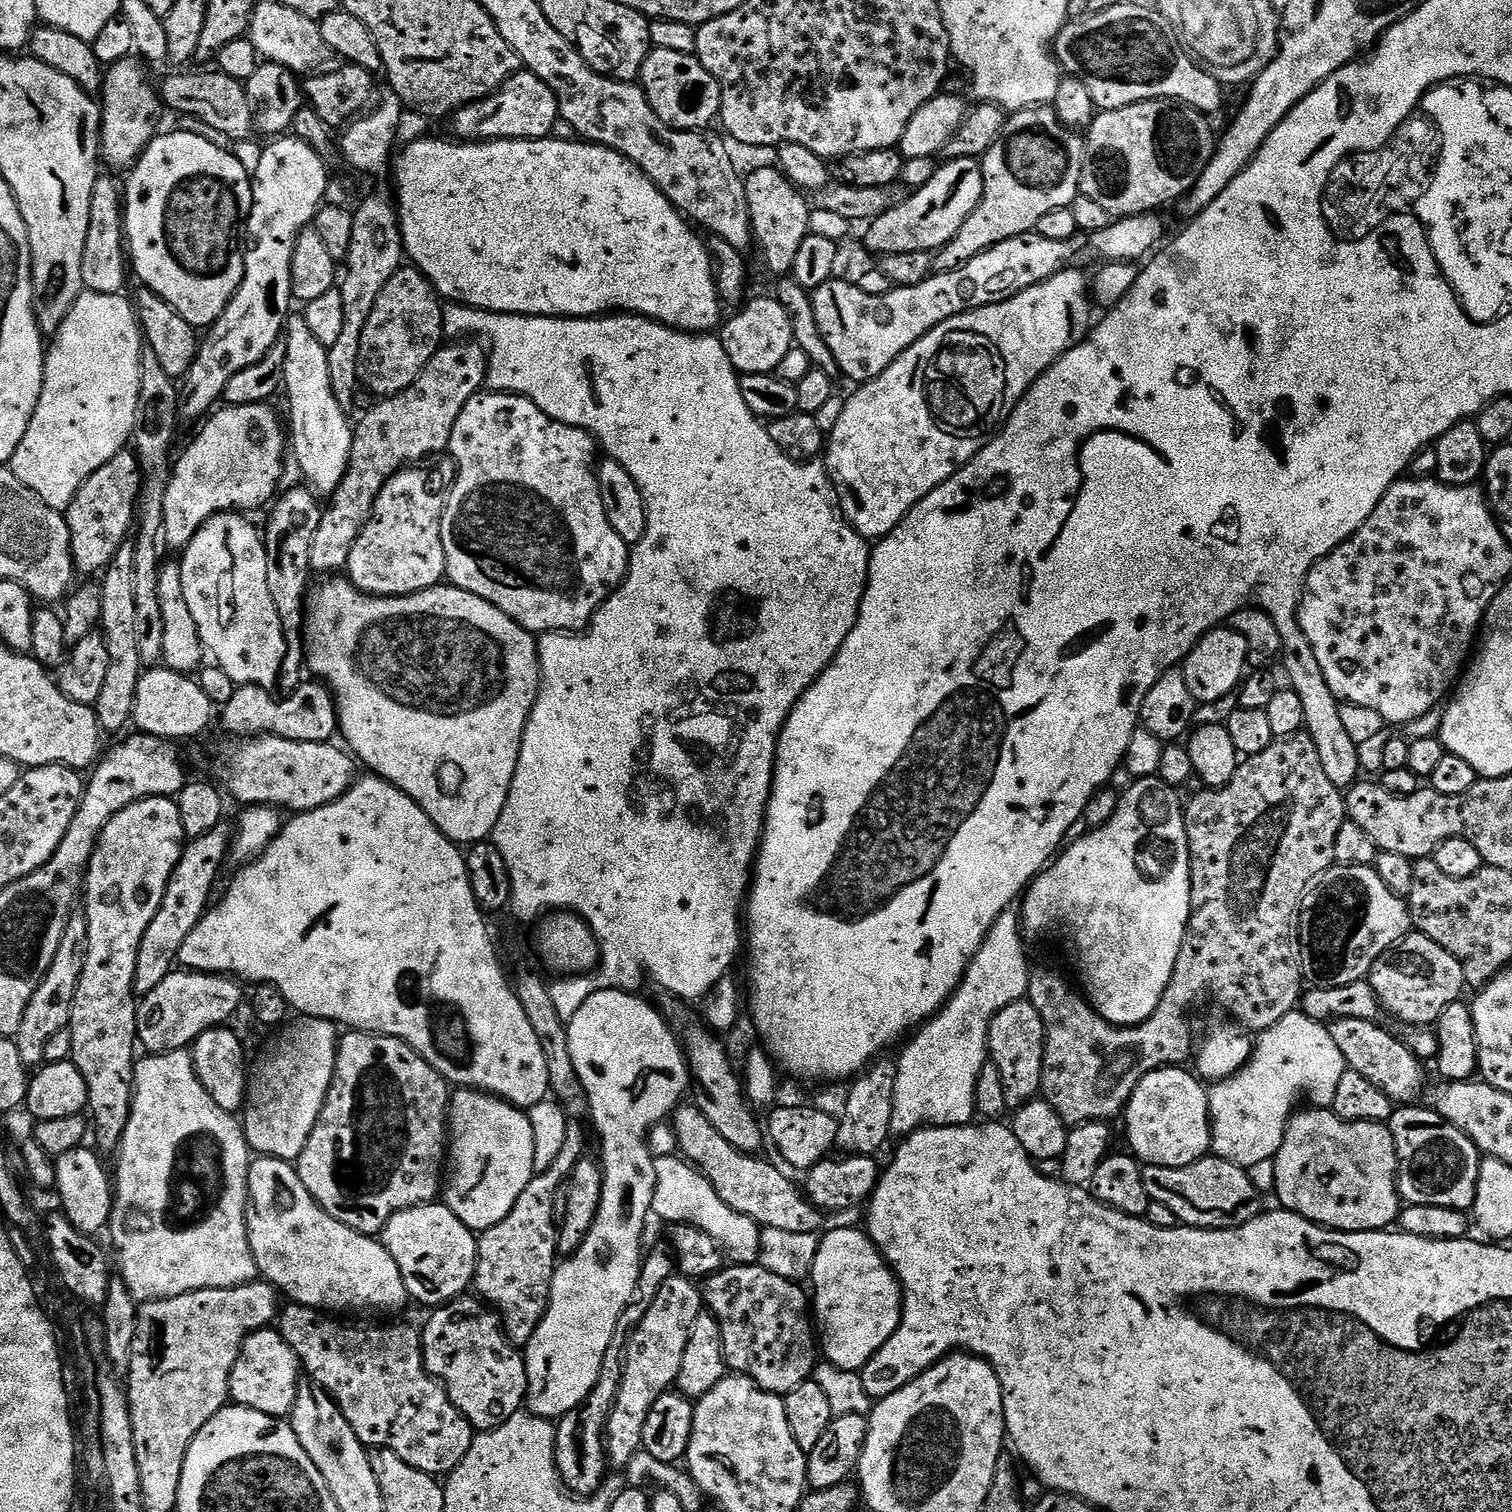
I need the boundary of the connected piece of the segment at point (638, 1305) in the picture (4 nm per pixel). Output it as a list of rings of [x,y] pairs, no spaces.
[[[652,1252],[643,1257],[640,1277],[636,1283],[636,1292],[632,1296],[632,1303],[622,1310],[622,1318],[618,1318],[618,1326],[614,1338],[604,1355],[602,1370],[598,1374],[598,1382],[590,1390],[590,1394],[574,1410],[559,1417],[556,1429],[556,1472],[560,1475],[561,1485],[569,1493],[583,1498],[597,1492],[605,1483],[604,1471],[609,1471],[610,1465],[606,1455],[606,1429],[608,1415],[612,1413],[612,1406],[616,1402],[616,1395],[620,1389],[620,1365],[624,1363],[624,1346],[626,1338],[638,1326],[654,1300],[654,1294],[674,1274],[674,1260],[664,1252]]]

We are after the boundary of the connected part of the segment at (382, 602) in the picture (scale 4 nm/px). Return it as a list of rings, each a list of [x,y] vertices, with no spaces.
[[[336,574],[321,580],[324,581],[316,589],[313,587],[307,593],[303,606],[306,668],[309,673],[312,671],[316,675],[313,677],[327,684],[336,698],[338,732],[341,737],[344,735],[343,743],[359,763],[361,760],[368,767],[365,769],[369,773],[388,780],[396,788],[401,788],[453,844],[471,846],[480,841],[487,841],[496,829],[498,818],[506,806],[508,791],[518,766],[524,731],[532,707],[536,705],[536,695],[540,692],[540,654],[537,637],[527,632],[518,622],[514,622],[505,612],[498,610],[498,606],[478,598],[478,594],[470,594],[455,586],[427,588],[426,591],[416,592],[412,596],[369,596],[367,592],[355,588],[351,579],[343,575]]]

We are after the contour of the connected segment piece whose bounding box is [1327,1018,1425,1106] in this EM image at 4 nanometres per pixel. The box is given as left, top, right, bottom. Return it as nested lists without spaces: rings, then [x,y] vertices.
[[[1342,1018],[1331,1021],[1327,1030],[1342,1050],[1345,1065],[1351,1071],[1362,1074],[1366,1082],[1374,1082],[1382,1094],[1386,1094],[1393,1102],[1400,1106],[1412,1106],[1424,1092],[1425,1065],[1412,1053],[1403,1039],[1391,1036],[1381,1025],[1374,1020],[1362,1018]]]

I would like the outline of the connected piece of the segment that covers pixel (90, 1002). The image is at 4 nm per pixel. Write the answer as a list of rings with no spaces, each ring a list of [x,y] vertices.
[[[148,796],[145,800],[126,806],[100,831],[100,839],[92,851],[86,873],[86,900],[88,896],[88,939],[82,966],[82,978],[74,994],[72,1007],[72,1055],[71,1063],[82,1074],[88,1091],[87,1115],[91,1127],[96,1132],[95,1147],[101,1153],[115,1153],[122,1142],[126,1122],[132,1109],[132,1089],[134,1087],[134,1061],[138,1053],[138,1033],[136,1031],[137,997],[132,991],[134,970],[138,966],[138,950],[142,946],[142,934],[146,926],[158,914],[170,874],[178,866],[184,852],[186,837],[182,830],[182,818],[178,814],[175,799],[167,796]]]

